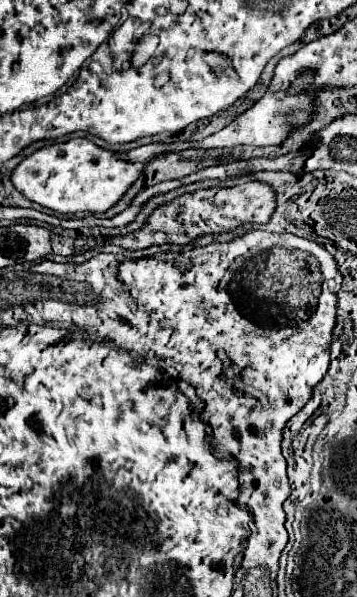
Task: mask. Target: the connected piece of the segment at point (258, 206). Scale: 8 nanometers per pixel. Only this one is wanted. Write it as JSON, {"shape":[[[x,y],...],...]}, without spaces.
{"shape":[[[250,181],[236,187],[210,187],[198,189],[194,193],[180,195],[178,199],[164,203],[154,209],[154,213],[146,219],[140,231],[134,231],[130,249],[146,249],[150,245],[178,243],[188,245],[192,239],[204,233],[222,233],[230,231],[242,223],[268,223],[274,213],[274,191],[266,183]]]}

